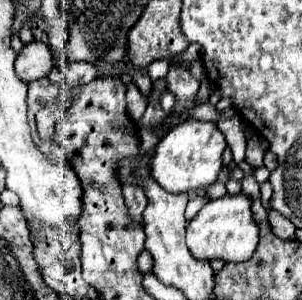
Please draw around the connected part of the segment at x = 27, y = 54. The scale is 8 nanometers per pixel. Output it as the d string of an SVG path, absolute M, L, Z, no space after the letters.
M30 41L22 47L16 57L16 73L22 81L34 81L46 77L52 69L52 55L50 47L40 41Z

